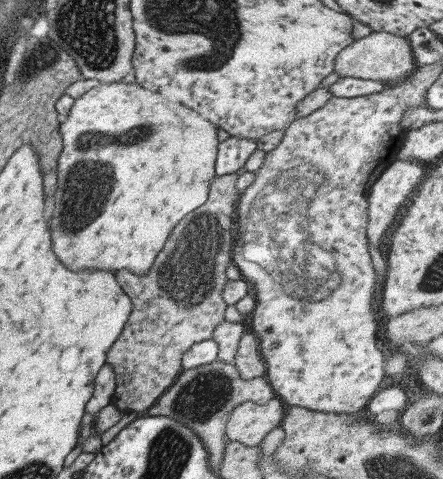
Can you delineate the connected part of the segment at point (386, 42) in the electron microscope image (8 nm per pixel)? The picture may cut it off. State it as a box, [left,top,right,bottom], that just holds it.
[334,31,418,84]

